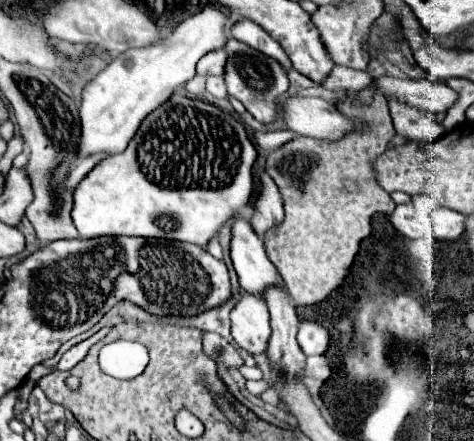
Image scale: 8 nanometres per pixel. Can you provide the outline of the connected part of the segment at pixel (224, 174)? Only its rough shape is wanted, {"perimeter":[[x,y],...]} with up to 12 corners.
{"perimeter":[[174,98],[202,122],[210,186],[166,190],[100,160],[74,190],[80,238],[198,246],[252,194],[256,150],[220,108]]}

